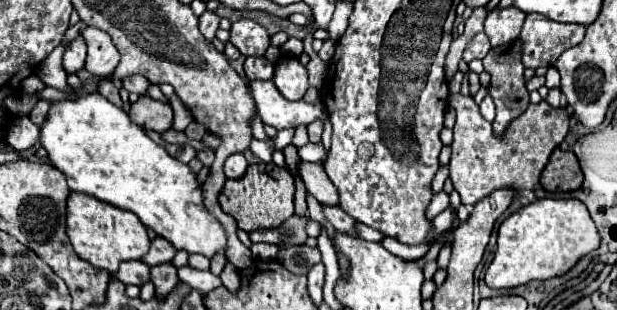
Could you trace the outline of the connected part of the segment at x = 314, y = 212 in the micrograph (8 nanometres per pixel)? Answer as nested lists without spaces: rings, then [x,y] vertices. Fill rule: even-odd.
[[[309,193],[306,196],[306,201],[310,219],[318,222],[319,224],[323,225],[326,228],[328,236],[332,244],[334,244],[335,228],[325,218],[321,204]]]

